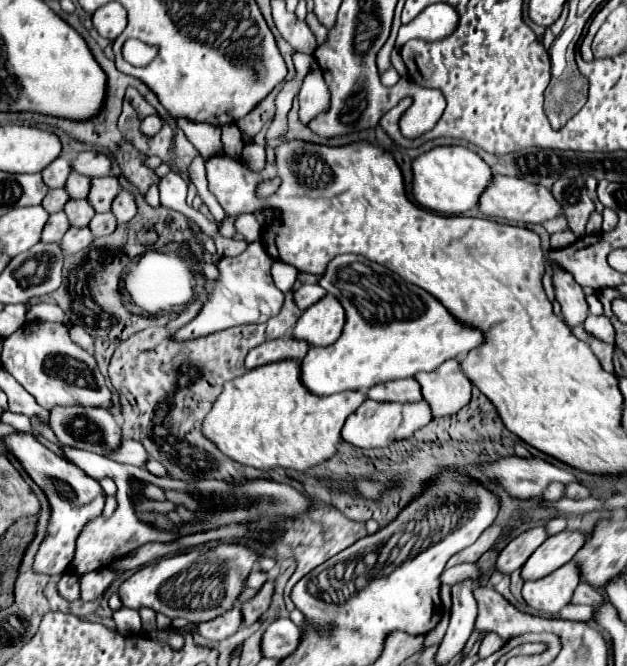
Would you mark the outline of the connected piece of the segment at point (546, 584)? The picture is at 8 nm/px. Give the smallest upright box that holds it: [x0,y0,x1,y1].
[523,561,581,615]

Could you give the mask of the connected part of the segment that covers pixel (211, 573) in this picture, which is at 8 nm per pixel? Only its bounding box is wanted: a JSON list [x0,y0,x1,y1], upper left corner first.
[119,543,257,623]

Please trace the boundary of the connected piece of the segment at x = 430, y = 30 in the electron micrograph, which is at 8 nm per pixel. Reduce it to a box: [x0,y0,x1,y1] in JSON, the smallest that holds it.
[396,3,459,49]

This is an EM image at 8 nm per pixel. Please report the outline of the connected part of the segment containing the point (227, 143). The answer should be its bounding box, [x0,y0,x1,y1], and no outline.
[221,124,244,159]

